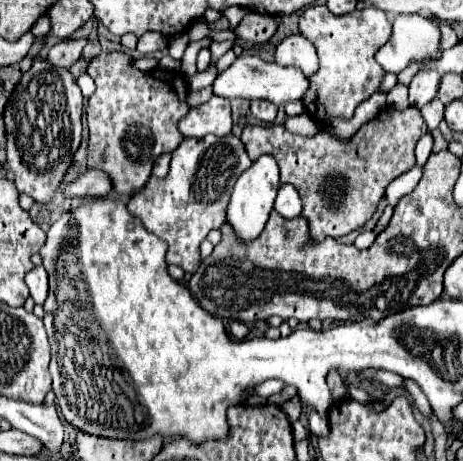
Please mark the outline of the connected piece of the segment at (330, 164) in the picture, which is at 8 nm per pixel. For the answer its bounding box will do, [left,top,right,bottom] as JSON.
[241,107,427,241]

